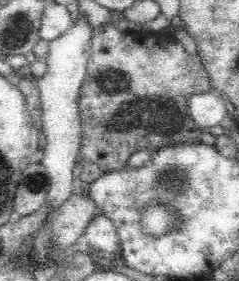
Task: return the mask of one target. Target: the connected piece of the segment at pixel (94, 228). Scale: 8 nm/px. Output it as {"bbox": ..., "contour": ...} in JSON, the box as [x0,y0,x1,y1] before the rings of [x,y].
{"bbox":[82,210,120,261],"contour":[[[99,210],[91,218],[91,223],[87,226],[82,237],[82,244],[88,246],[88,253],[92,255],[93,250],[113,253],[120,261],[120,242],[115,231],[113,222],[103,215]]]}

